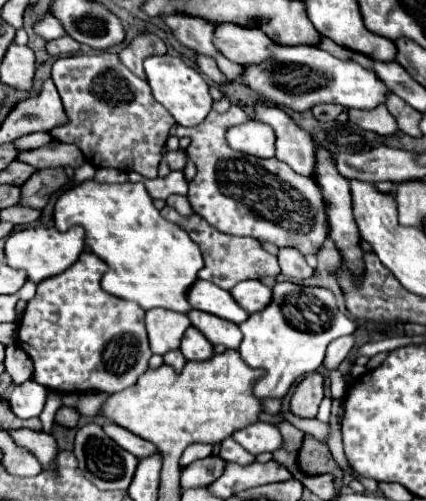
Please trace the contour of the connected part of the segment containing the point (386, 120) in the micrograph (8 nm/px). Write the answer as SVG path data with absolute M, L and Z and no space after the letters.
M378 105L376 109L348 109L348 117L354 125L378 135L392 135L398 131L394 117L388 113L386 105Z

